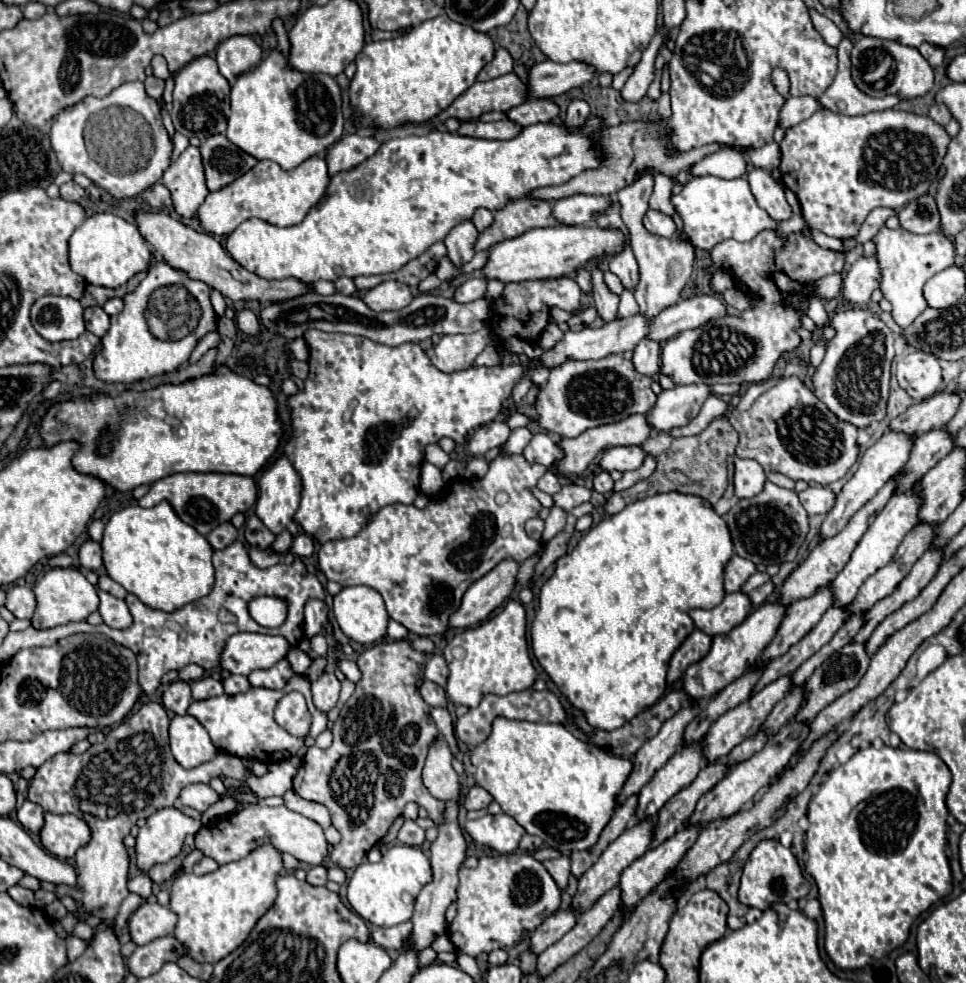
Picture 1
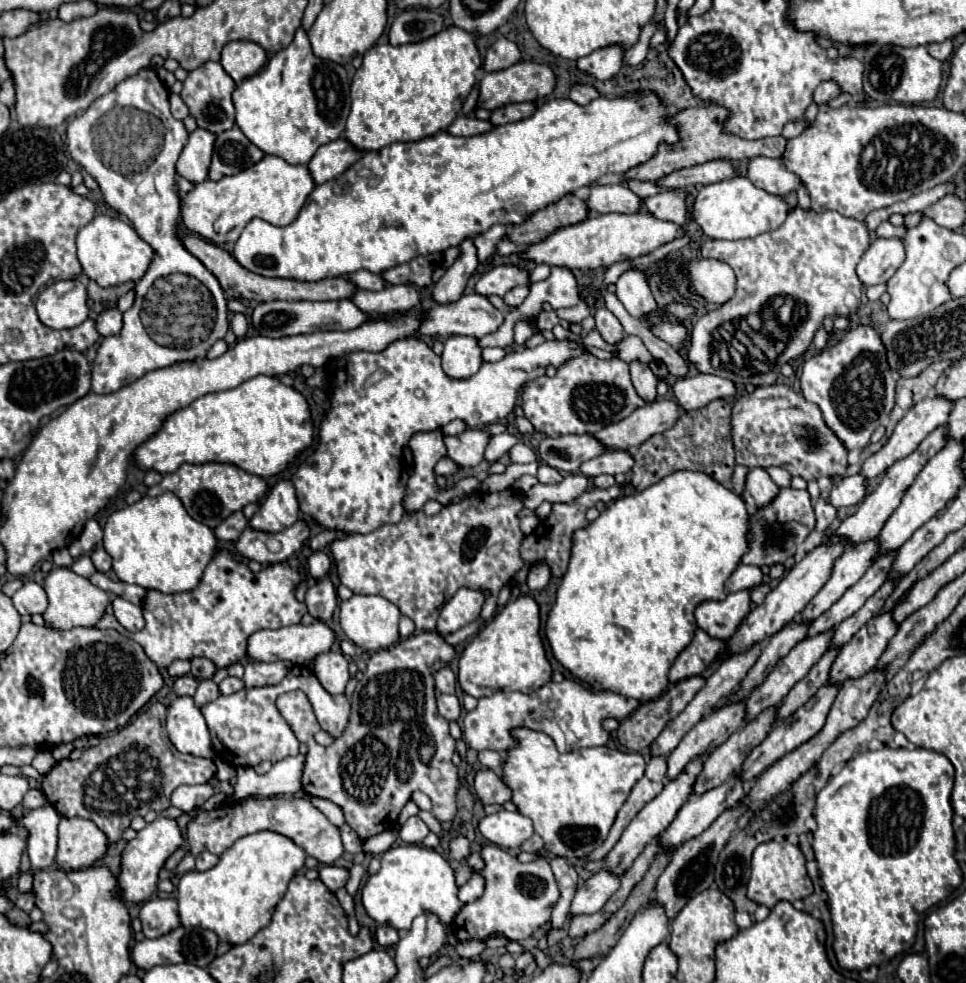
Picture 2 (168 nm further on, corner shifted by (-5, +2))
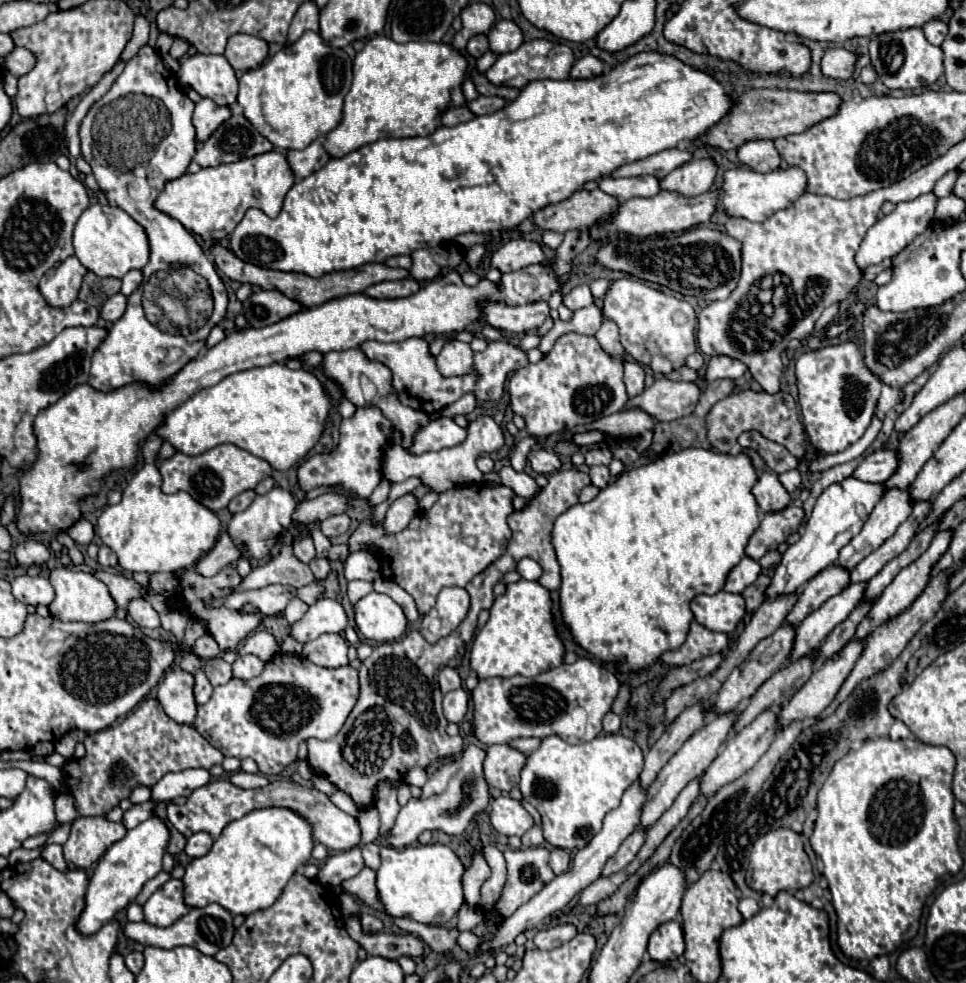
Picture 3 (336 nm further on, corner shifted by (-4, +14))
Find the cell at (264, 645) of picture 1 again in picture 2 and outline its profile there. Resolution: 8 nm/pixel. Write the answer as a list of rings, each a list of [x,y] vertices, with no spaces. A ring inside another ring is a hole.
[[[315,620],[309,626],[295,624],[295,626],[285,626],[285,628],[277,628],[277,630],[257,630],[257,632],[253,632],[247,640],[247,656],[257,660],[257,662],[285,660],[285,662],[291,662],[291,664],[303,664],[303,662],[315,658],[317,654],[327,652],[333,642],[335,642],[333,630],[325,622]]]

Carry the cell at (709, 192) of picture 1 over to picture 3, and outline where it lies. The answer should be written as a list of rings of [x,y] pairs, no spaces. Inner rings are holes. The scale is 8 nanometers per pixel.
[[[798,166],[778,168],[766,174],[748,170],[748,168],[734,168],[724,174],[722,184],[722,204],[730,216],[748,218],[752,222],[762,222],[776,214],[782,208],[788,208],[792,202],[796,202],[806,192],[806,174]]]

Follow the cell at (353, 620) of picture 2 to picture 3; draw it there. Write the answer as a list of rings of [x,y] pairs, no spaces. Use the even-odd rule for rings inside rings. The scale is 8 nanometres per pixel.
[[[370,592],[364,596],[354,606],[354,612],[356,626],[368,640],[392,642],[400,638],[408,628],[408,620],[402,608],[390,596],[380,592]]]

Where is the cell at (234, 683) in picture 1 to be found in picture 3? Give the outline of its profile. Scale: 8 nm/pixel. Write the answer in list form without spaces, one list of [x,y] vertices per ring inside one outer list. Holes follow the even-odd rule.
[[[212,658],[204,662],[204,674],[208,676],[212,686],[220,686],[226,684],[232,678],[232,666],[228,662],[224,662],[222,658]]]

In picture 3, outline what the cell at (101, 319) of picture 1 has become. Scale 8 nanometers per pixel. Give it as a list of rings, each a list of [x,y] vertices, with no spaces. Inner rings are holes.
[[[114,294],[114,296],[108,298],[106,304],[102,306],[100,316],[102,316],[108,324],[112,324],[112,322],[116,322],[116,320],[124,314],[126,304],[128,304],[128,298],[126,298],[124,294]]]

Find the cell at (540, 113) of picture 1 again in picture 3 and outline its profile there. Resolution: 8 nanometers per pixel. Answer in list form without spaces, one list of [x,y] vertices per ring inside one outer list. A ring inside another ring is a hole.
[[[478,96],[476,100],[470,100],[466,102],[466,106],[474,112],[474,114],[490,114],[490,112],[496,112],[498,108],[504,108],[506,106],[506,100],[498,98],[498,96]]]

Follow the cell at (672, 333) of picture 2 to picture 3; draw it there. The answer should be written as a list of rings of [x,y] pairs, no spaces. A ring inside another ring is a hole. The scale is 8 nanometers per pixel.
[[[622,278],[616,280],[604,296],[602,316],[618,324],[620,342],[624,350],[642,366],[648,366],[654,374],[670,374],[676,368],[686,366],[686,358],[696,352],[696,312],[686,300],[668,296],[656,288],[650,288],[642,280]]]

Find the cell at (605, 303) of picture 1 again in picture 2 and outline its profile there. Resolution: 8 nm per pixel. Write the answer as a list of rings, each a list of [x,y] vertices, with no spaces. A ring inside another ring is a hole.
[[[607,308],[595,310],[595,322],[597,322],[597,330],[601,332],[601,336],[607,344],[617,344],[623,338],[623,328],[621,328],[619,320]]]

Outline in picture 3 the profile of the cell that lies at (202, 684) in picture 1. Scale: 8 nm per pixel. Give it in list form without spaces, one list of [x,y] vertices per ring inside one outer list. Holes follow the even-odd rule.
[[[202,670],[196,674],[194,696],[196,696],[196,704],[206,704],[210,700],[210,696],[212,696],[212,684],[206,680],[206,674]]]

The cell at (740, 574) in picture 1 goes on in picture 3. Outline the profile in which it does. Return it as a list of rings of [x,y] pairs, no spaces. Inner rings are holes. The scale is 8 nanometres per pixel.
[[[744,556],[740,560],[740,564],[730,570],[724,590],[732,592],[732,594],[740,594],[746,586],[754,584],[754,580],[758,578],[758,574],[760,574],[760,564],[756,560],[752,560],[752,558]]]

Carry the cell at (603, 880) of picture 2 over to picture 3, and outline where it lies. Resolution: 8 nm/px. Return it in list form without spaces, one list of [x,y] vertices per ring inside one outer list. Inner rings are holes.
[[[638,826],[638,828],[622,842],[622,846],[618,848],[618,852],[606,862],[606,866],[604,866],[604,870],[602,870],[602,876],[610,876],[610,874],[614,874],[614,872],[626,868],[626,864],[630,864],[630,862],[636,858],[636,854],[638,854],[638,850],[642,848],[644,840],[646,840],[646,828]]]

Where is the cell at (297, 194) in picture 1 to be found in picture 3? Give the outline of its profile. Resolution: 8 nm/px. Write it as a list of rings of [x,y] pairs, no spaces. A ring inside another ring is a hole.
[[[274,150],[234,164],[202,168],[198,174],[186,172],[164,184],[164,190],[154,200],[154,208],[176,218],[188,232],[198,234],[202,240],[220,242],[238,226],[248,208],[260,208],[270,218],[278,216],[290,184],[294,184],[294,174],[286,164],[286,156]]]

